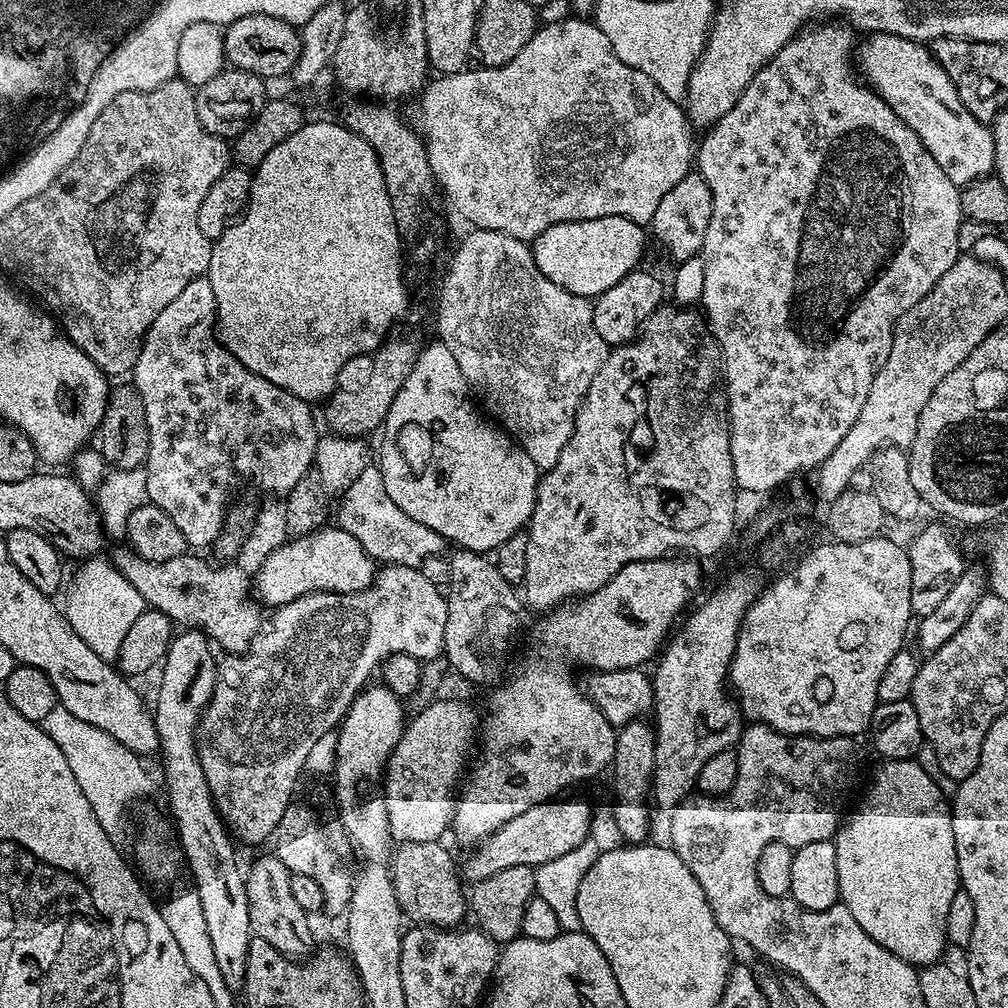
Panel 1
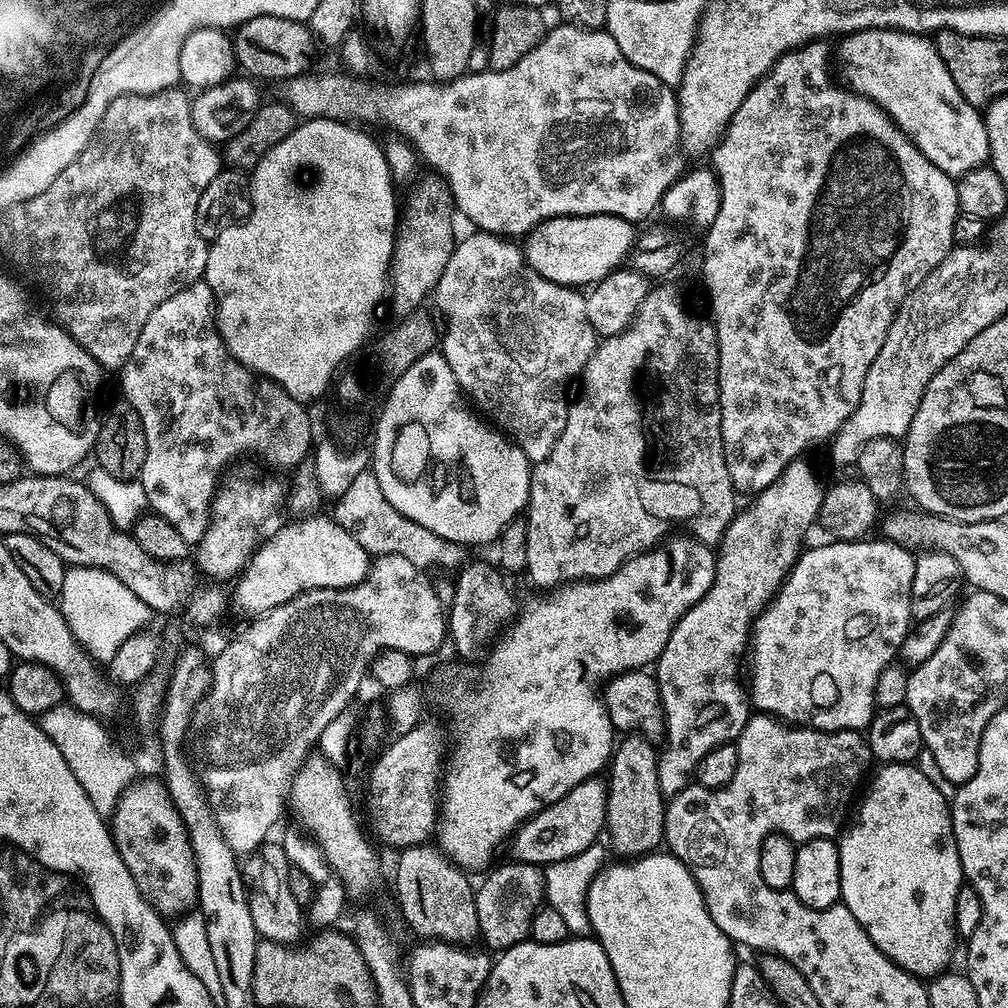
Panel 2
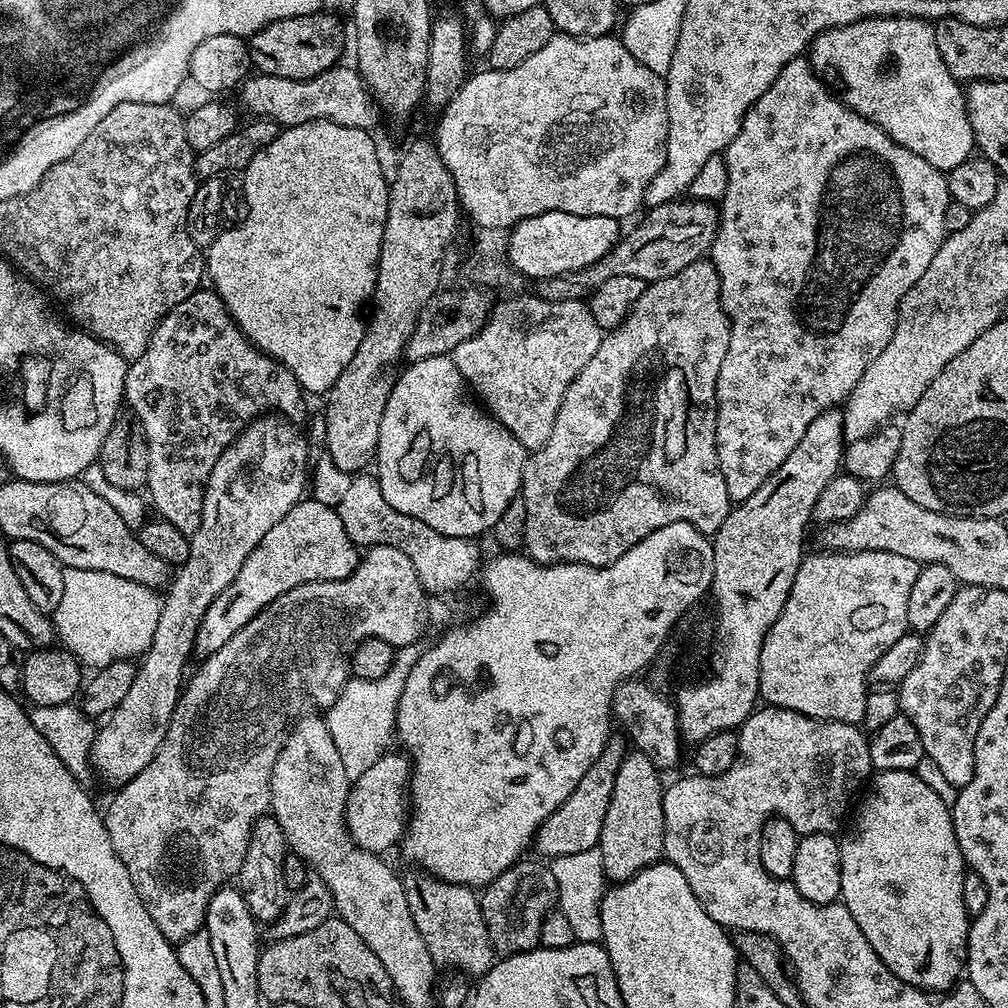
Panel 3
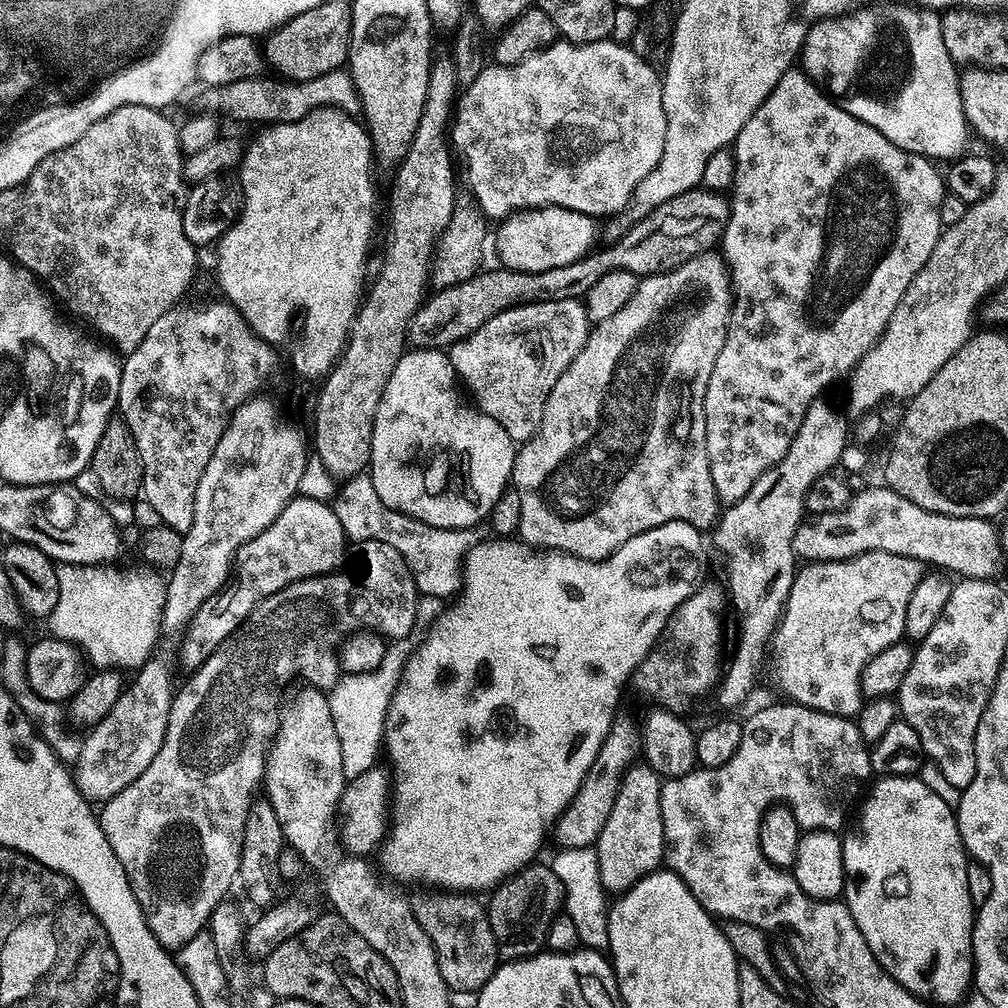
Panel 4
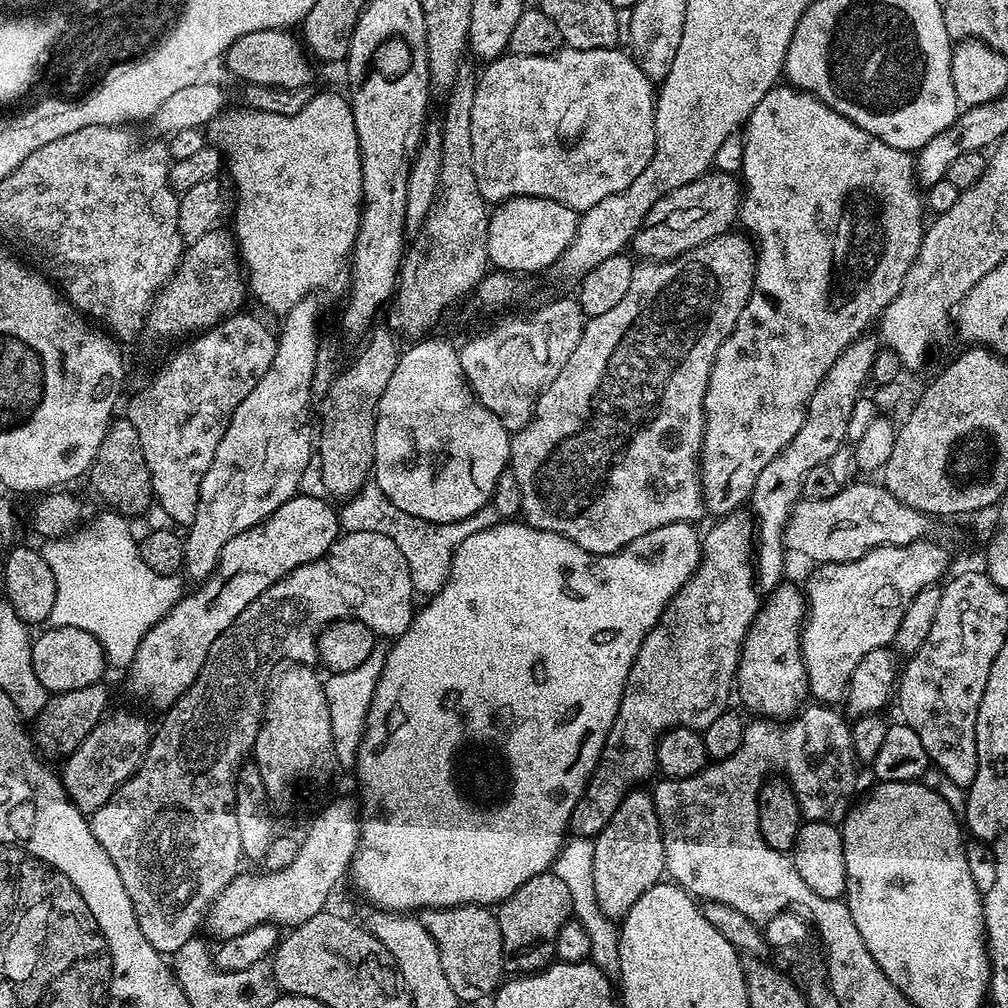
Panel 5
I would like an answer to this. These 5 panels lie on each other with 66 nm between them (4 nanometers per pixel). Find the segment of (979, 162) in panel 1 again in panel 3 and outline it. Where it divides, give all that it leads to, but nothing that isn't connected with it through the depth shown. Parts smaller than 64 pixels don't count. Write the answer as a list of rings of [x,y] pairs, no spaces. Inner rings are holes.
[[[870,16],[862,20],[855,20],[852,24],[843,24],[840,28],[828,28],[824,32],[817,34],[810,45],[810,63],[812,71],[825,84],[834,89],[835,95],[844,101],[845,106],[853,108],[859,116],[864,116],[870,122],[878,125],[895,144],[906,146],[906,150],[926,158],[926,162],[930,162],[930,166],[934,166],[947,174],[951,168],[958,166],[958,162],[967,160],[969,156],[973,155],[974,133],[970,126],[970,118],[968,117],[965,89],[962,87],[961,81],[956,80],[950,74],[950,70],[946,66],[946,62],[936,45],[937,29],[934,30],[932,28],[935,27],[929,21],[915,16]]]

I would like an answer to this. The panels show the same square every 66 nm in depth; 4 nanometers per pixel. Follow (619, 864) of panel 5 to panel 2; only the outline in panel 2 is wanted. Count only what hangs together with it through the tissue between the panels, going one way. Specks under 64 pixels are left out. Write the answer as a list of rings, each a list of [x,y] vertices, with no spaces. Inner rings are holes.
[[[628,734],[615,745],[606,768],[606,840],[620,858],[639,858],[657,851],[664,838],[666,798],[658,782],[658,752],[653,741]]]

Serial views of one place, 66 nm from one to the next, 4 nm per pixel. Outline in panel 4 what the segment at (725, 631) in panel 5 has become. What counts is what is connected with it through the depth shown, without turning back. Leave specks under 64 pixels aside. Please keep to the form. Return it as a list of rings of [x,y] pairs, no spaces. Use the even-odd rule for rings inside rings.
[[[705,582],[697,588],[694,594],[690,594],[690,598],[686,598],[686,602],[682,602],[675,610],[674,614],[668,620],[668,624],[664,628],[664,634],[660,637],[659,640],[656,642],[656,647],[651,648],[648,651],[648,656],[645,658],[642,663],[638,665],[636,671],[632,674],[632,679],[630,681],[631,687],[634,689],[637,688],[638,691],[641,692],[642,695],[645,696],[648,700],[653,700],[651,703],[653,705],[659,706],[661,708],[668,709],[669,712],[675,712],[677,714],[684,714],[687,713],[687,708],[691,706],[692,703],[695,702],[699,696],[704,696],[707,694],[708,691],[715,689],[717,685],[719,685],[722,679],[722,665],[725,663],[726,660],[726,652],[724,656],[724,611],[729,611],[730,604],[729,601],[726,599],[726,592],[723,587],[720,588],[716,584],[711,584],[711,582]],[[624,714],[617,715],[578,794],[574,794],[566,810],[555,822],[554,836],[556,832],[557,838],[560,839],[558,842],[560,848],[591,848],[595,845],[597,838],[600,837],[602,826],[606,826],[606,818],[610,818],[610,810],[614,810],[614,798],[620,785],[620,779],[633,761],[641,755],[641,752],[642,732],[638,724]]]

